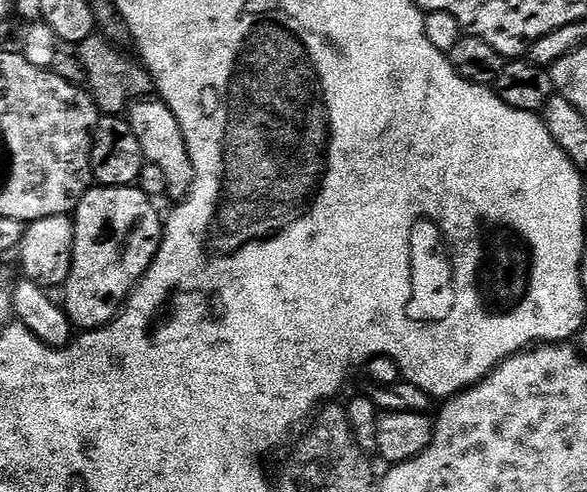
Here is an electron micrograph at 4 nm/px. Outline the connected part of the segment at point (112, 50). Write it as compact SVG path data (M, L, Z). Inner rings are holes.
M95 33L92 37L88 37L88 41L79 43L76 47L76 54L80 65L84 65L86 87L102 115L125 116L133 103L147 98L154 91L154 78L151 77L149 71L146 70L145 66L135 56L134 60L132 56L125 55L122 50L121 46L115 45L101 33Z

